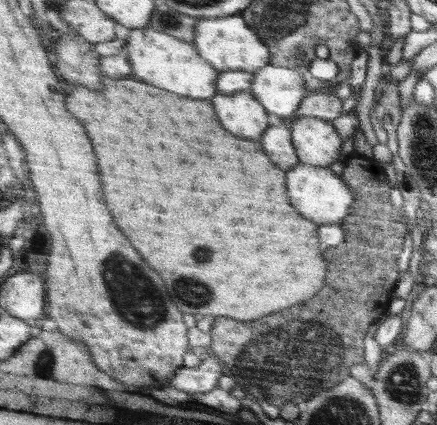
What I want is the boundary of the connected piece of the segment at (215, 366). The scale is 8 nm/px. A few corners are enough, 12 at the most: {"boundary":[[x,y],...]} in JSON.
{"boundary":[[209,354],[199,366],[177,370],[169,385],[209,392],[226,369]]}

